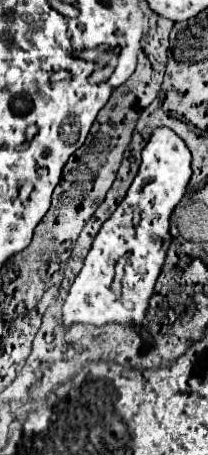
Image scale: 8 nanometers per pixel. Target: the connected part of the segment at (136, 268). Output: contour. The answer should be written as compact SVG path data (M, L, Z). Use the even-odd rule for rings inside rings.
M160 127L152 133L150 141L142 149L142 163L134 183L130 185L126 197L110 219L102 225L94 237L92 249L84 259L84 267L74 279L68 297L62 305L62 325L72 327L76 323L102 327L108 323L120 323L136 327L140 331L142 345L150 349L154 345L154 335L144 327L150 297L154 295L156 279L162 271L172 235L170 219L176 205L186 195L186 187L192 177L192 153L186 143L168 127ZM128 255L124 277L120 281L120 295L114 295L110 283L114 279L116 261Z

